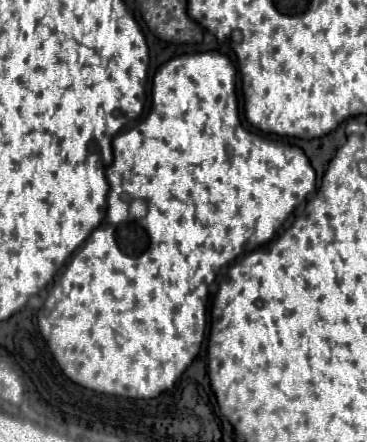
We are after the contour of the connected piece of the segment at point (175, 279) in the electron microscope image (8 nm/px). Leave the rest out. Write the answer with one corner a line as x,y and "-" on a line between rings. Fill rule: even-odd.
197,53
197,55
181,55
165,63
157,75
153,77
153,107
151,113
137,123
133,129
123,131
113,137
113,165
107,169
109,179
109,195
107,203
109,213
105,221
89,235
89,239
83,243
83,247
73,255
67,269
61,273
59,281
53,283
49,297
45,299
45,305
39,311
39,329
43,339
47,341
55,361
59,363
61,371
77,385
125,399
155,399
163,391
173,389
177,379
185,373
185,369
193,363
201,349
201,341
205,335
205,323
207,323
207,293
209,285
215,281
215,275
221,267
233,263
235,259
255,251
257,247
265,245
283,229
285,221
293,215
299,203
305,203
305,199
315,193
315,171
307,159
307,155
295,147
295,145
283,145
279,141
271,141
263,135
255,135
247,131
237,113
237,97
235,97
235,67
231,61
221,53
-
121,195
127,195
131,199
143,199
147,203
147,215
141,221
129,221
125,217
127,203
121,201

